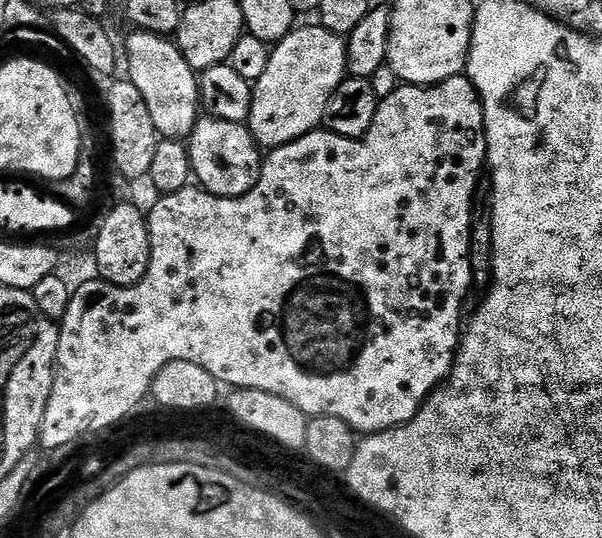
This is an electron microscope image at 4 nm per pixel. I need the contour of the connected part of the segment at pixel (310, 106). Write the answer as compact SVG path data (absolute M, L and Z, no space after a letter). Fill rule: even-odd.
M321 24L314 25L300 25L274 43L265 76L253 84L249 125L260 147L284 146L320 129L329 96L348 77L346 41Z

